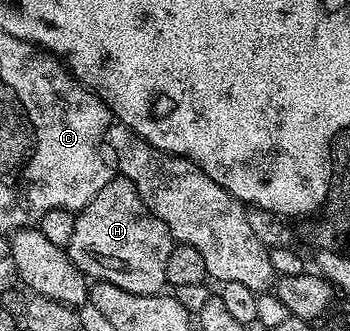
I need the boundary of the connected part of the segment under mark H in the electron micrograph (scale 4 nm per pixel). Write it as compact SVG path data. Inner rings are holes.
M120 174L115 175L104 186L104 190L100 190L100 194L96 194L96 198L92 198L92 202L88 202L76 212L76 230L72 234L72 242L68 249L70 260L78 267L82 273L91 281L101 282L118 286L120 290L128 290L132 294L148 294L149 296L159 295L167 287L166 271L168 270L168 254L172 254L176 241L172 233L168 230L168 226L164 226L164 222L160 222L160 218L156 218L156 214L152 214L148 210L148 206L144 206L144 202L140 198L140 194L136 190L136 186L128 178L124 178Z

